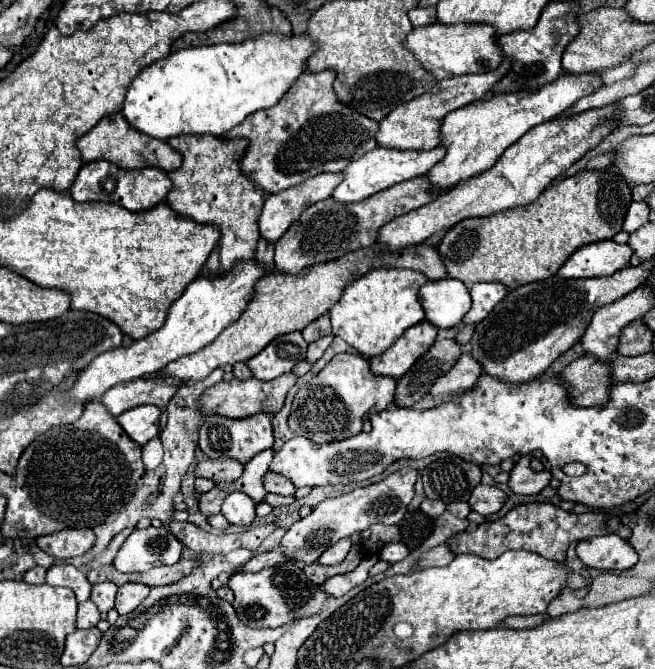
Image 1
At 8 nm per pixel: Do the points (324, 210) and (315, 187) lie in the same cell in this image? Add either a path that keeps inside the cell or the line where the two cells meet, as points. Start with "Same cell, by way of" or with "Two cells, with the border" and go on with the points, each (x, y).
Two cells, with the border (275, 243), (288, 231), (292, 224), (295, 224), (300, 219), (302, 212), (305, 212), (312, 204), (332, 197)

